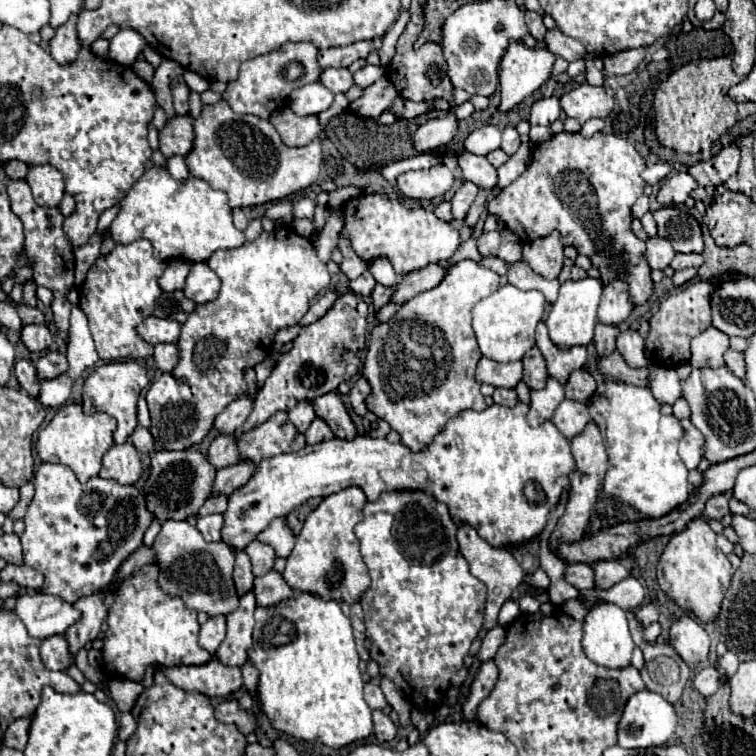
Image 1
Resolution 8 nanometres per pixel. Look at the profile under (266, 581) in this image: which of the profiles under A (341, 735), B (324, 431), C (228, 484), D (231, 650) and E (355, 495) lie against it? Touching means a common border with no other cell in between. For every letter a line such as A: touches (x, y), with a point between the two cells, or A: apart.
A: touches (277, 602)
B: apart
C: apart
D: touches (255, 596)
E: touches (287, 583)

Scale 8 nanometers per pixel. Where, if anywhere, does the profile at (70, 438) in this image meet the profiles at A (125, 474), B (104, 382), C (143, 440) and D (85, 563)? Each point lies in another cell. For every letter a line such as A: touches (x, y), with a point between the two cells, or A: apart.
A: touches (102, 457)
B: touches (101, 412)
C: apart
D: touches (71, 471)

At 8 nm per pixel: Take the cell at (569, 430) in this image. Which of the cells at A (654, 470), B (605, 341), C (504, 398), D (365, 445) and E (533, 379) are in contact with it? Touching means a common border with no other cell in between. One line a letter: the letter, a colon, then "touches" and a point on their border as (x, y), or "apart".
A: touches (588, 412)
B: apart
C: apart
D: touches (559, 430)
E: apart

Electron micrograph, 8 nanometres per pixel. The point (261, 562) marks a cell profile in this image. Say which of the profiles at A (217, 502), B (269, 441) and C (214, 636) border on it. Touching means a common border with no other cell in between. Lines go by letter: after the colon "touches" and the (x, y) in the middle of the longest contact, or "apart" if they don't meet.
A: apart
B: apart
C: apart

